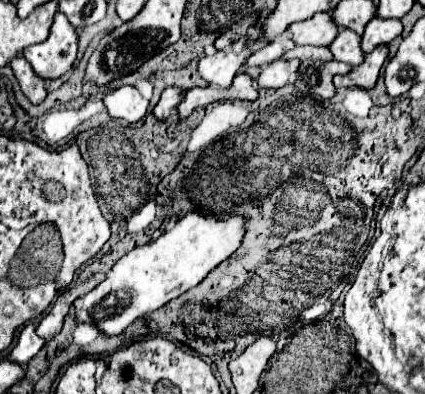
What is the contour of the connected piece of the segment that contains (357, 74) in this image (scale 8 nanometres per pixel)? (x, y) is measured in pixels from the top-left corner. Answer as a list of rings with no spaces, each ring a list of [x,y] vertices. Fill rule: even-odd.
[[[380,44],[370,54],[366,54],[364,62],[360,66],[356,66],[352,72],[348,72],[344,76],[336,76],[334,84],[344,86],[344,88],[352,88],[352,86],[366,88],[366,90],[374,88],[378,74],[380,74],[380,68],[386,62],[386,58],[388,58],[388,46]]]

